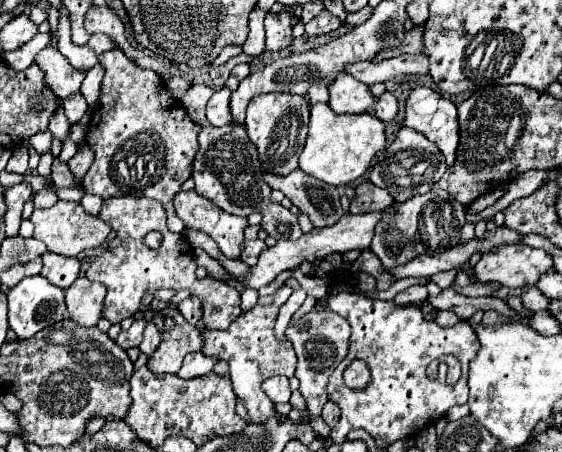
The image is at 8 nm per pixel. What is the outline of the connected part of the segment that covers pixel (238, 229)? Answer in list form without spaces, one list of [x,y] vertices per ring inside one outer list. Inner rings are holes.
[[[194,189],[192,191],[178,191],[174,195],[174,209],[176,215],[184,221],[184,225],[188,229],[196,229],[206,233],[208,237],[212,237],[218,245],[218,249],[228,257],[228,259],[238,259],[242,255],[242,243],[244,243],[244,229],[248,227],[248,219],[246,217],[238,217],[238,215],[230,215],[224,209],[220,209],[214,201],[210,203],[210,199],[198,195]]]

